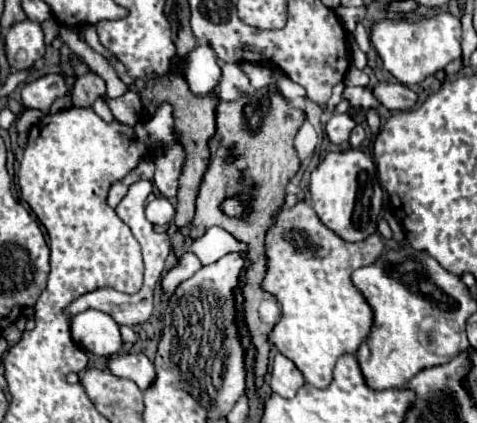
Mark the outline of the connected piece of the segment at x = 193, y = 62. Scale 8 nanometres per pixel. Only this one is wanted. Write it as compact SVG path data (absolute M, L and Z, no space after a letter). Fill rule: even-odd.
M199 44L181 64L181 72L189 82L193 94L209 94L217 88L221 68L217 66L215 52L207 44Z

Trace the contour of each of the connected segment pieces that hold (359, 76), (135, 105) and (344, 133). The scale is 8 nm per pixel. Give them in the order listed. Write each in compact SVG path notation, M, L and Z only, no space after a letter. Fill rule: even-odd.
M351 66L349 72L345 74L345 80L343 82L345 82L345 86L363 86L363 76L365 74L361 70L357 70L355 66Z
M127 90L125 96L119 96L119 98L111 99L107 97L107 104L113 112L113 116L123 122L123 124L129 124L133 126L139 118L141 118L141 100L137 96L135 90Z
M333 114L333 118L325 124L325 132L331 142L343 144L349 140L349 134L355 126L357 126L357 122L349 114Z

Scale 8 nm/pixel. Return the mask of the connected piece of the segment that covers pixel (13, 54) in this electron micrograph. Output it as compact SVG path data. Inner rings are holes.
M23 20L5 34L5 58L11 70L29 70L45 54L43 32L37 22Z

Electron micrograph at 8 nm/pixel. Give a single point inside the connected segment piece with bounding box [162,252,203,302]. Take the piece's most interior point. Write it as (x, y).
(188, 264)

